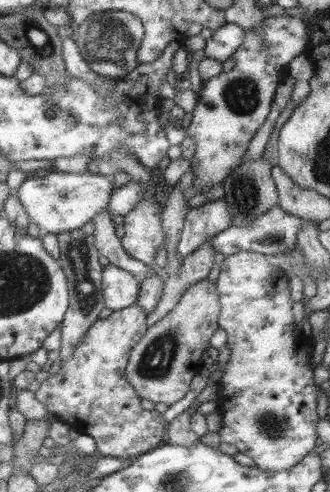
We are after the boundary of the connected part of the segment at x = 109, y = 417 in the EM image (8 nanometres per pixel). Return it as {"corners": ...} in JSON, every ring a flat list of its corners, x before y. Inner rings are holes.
{"corners":[[137,304,113,310,107,318,98,318,77,341,79,345,72,356,60,360,60,369,51,372,34,392,34,397,57,420,78,434,91,436,98,454,126,462,161,444,166,432,162,414,141,407,140,398,124,375,131,349,146,332,145,322,146,312]]}

